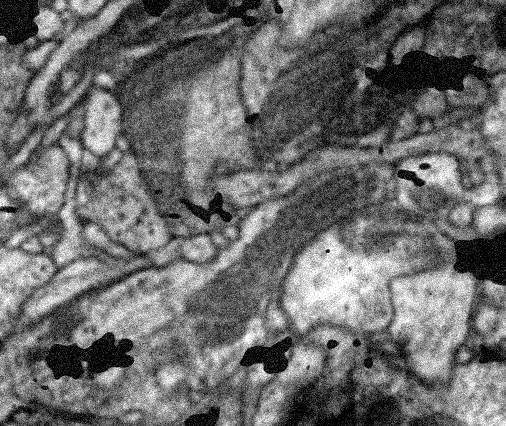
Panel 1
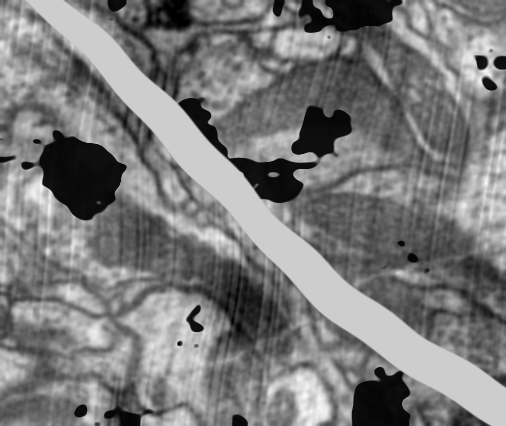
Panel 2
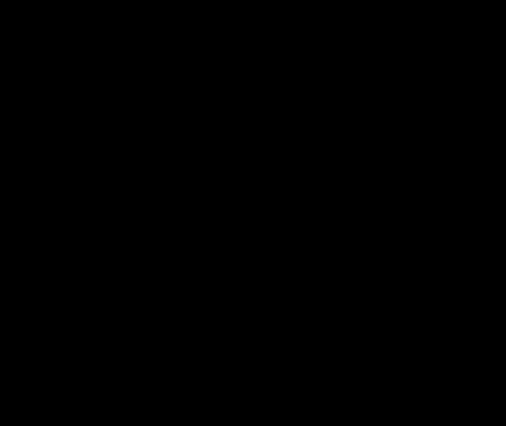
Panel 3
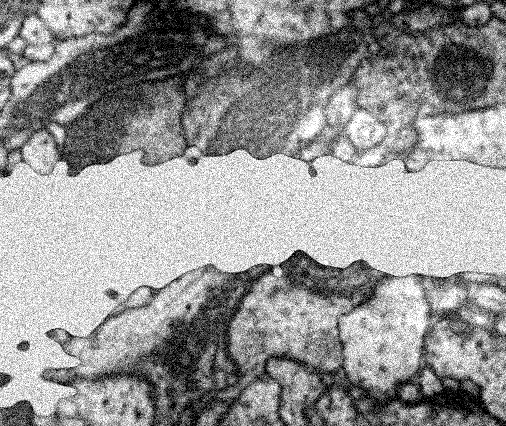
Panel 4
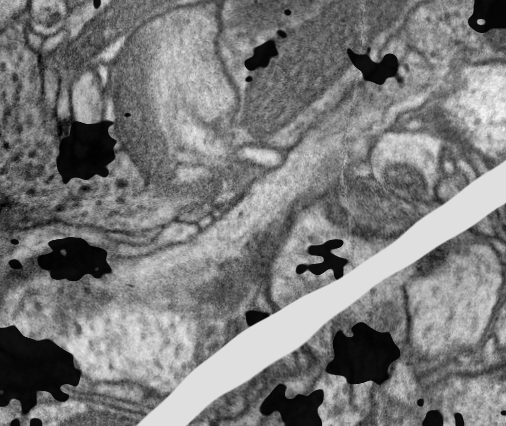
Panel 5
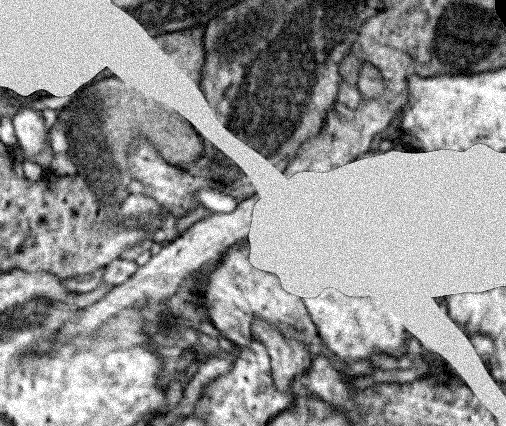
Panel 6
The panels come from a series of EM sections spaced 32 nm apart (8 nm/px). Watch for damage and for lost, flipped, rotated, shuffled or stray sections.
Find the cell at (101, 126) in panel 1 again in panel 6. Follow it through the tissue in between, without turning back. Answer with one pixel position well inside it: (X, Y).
(30, 122)

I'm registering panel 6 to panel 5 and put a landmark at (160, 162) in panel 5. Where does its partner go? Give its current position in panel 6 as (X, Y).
(113, 189)

